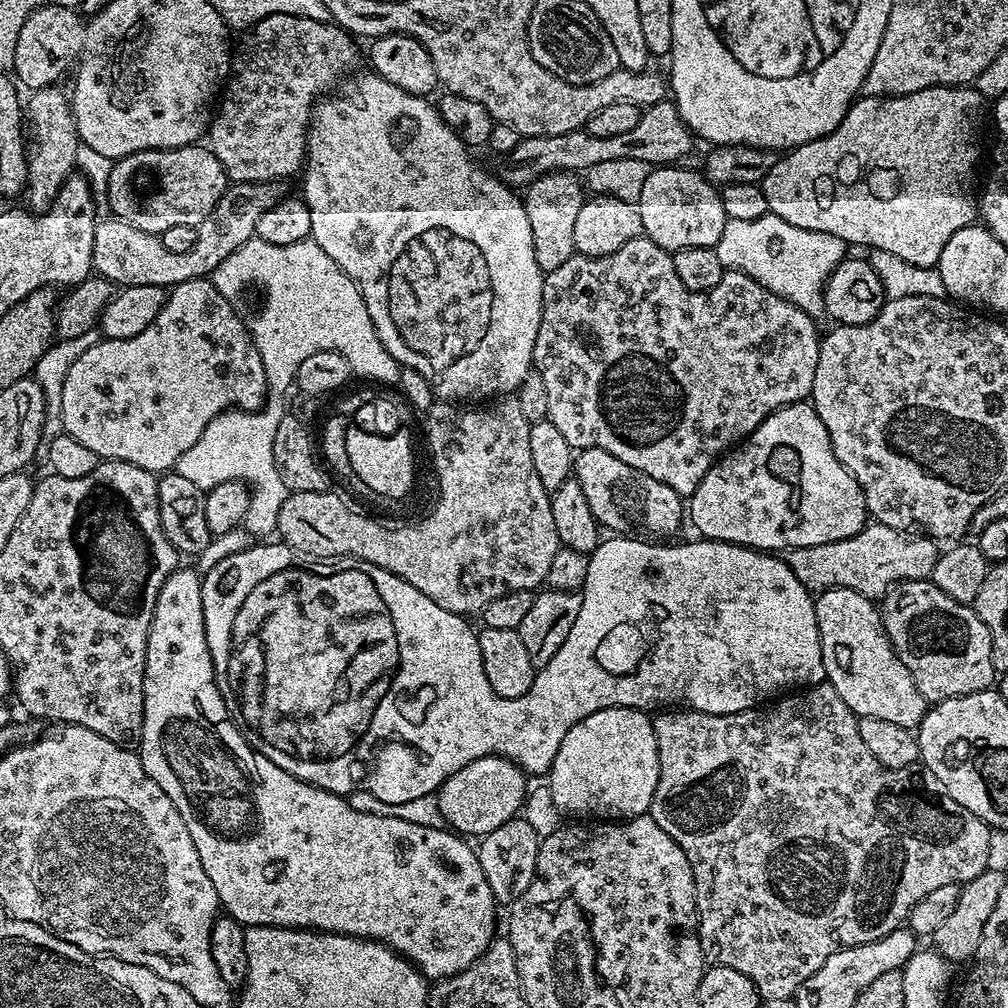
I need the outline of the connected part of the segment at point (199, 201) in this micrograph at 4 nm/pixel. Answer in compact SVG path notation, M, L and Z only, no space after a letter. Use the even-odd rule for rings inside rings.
M187 144L185 148L155 148L119 157L108 172L111 215L138 230L157 234L170 226L196 228L218 206L218 198L230 183L211 147L200 147Z

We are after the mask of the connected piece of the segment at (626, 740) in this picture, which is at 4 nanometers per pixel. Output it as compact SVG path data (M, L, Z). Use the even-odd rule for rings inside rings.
M603 708L578 722L562 738L546 786L561 814L619 822L651 809L659 777L652 716L638 708Z

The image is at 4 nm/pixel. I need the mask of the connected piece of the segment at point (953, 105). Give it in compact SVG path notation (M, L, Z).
M941 86L939 88L927 88L918 90L914 94L905 96L866 96L861 95L842 118L842 122L830 134L818 138L814 142L800 144L797 148L787 149L776 161L759 186L762 194L766 194L766 206L769 213L782 222L790 222L790 226L798 226L802 230L821 232L822 234L834 234L834 238L842 238L845 245L865 244L868 250L885 252L886 254L898 254L902 262L910 262L914 266L926 266L927 268L939 265L942 258L942 246L958 234L967 224L973 223L978 216L978 192L972 189L976 184L976 176L972 173L972 164L964 160L972 152L972 143L980 132L980 123L986 120L986 97L976 91L972 86Z

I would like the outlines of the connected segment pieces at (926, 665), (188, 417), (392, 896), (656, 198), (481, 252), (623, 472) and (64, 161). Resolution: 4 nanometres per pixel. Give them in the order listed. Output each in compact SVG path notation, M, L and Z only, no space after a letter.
M931 579L893 584L878 607L886 634L924 700L935 702L978 694L989 691L997 683L990 630L976 616L975 607L950 598Z
M211 279L182 282L168 292L168 297L158 318L154 318L154 322L150 322L150 326L146 326L146 330L142 330L142 334L134 334L134 338L122 338L121 340L97 339L94 346L86 349L73 362L66 374L66 382L62 382L62 410L58 420L59 423L64 423L63 431L70 438L78 438L78 442L82 442L82 446L94 450L94 454L100 460L121 460L130 462L134 466L142 466L142 470L164 474L175 469L178 458L182 458L182 454L186 454L186 450L190 450L190 446L194 446L194 442L198 442L198 438L202 438L202 430L206 430L206 426L210 426L210 422L214 422L214 418L218 418L218 414L229 410L261 411L270 395L266 370L262 366L262 354L258 350L256 341L252 339L249 325L245 321L244 324L240 321L240 316L232 309L232 304L233 301L229 297L223 296L213 286Z
M177 567L176 571L166 578L162 590L158 594L158 602L154 606L154 618L150 622L148 649L146 650L146 670L144 671L144 725L138 745L138 755L146 774L162 786L166 798L174 802L178 814L186 822L186 830L190 830L190 838L194 838L194 847L198 849L198 858L202 858L202 866L206 870L206 878L214 882L214 890L220 899L221 909L238 923L251 926L253 924L273 924L279 928L310 928L318 932L337 932L343 936L358 936L369 940L379 940L400 953L405 960L415 964L420 975L435 982L445 976L453 976L466 970L490 946L497 935L496 908L498 901L490 890L490 882L486 882L486 874L482 874L480 857L477 849L472 848L465 837L441 826L431 828L418 825L403 818L384 817L372 813L359 813L351 808L349 801L343 796L336 796L324 788L302 782L294 778L294 774L286 774L270 758L256 752L246 742L244 733L230 719L226 710L224 696L216 685L214 662L210 658L210 650L206 646L206 626L202 614L202 576L195 567Z
M679 166L653 167L646 178L646 186L642 186L638 207L642 214L644 235L670 253L683 248L715 248L718 238L722 238L724 224L729 219L722 210L719 191L699 171Z
M353 75L345 79L335 94L315 105L308 126L308 151L302 165L302 199L310 210L311 239L322 246L322 250L326 250L336 265L360 287L366 310L370 310L370 318L382 346L386 346L388 353L401 366L413 368L424 375L441 401L472 402L475 396L496 398L501 394L515 393L534 368L532 351L538 338L545 278L545 273L541 272L534 258L534 238L530 234L530 218L526 218L524 201L503 180L493 173L492 177L486 169L479 168L472 161L473 153L468 145L461 142L459 133L440 117L439 107L431 99L398 90L398 86L386 82L386 78L381 76L367 75Z
M597 448L579 449L574 456L574 479L582 486L582 494L586 494L586 502L590 502L590 510L594 514L597 524L603 526L605 529L632 530L628 528L645 528L648 532L672 532L679 526L680 519L685 519L685 501L674 490L670 490L670 486L666 486L666 482L658 482L658 478L650 478L650 474L646 474L642 470L634 470L634 466L626 466L626 462L622 462L622 458L614 458L614 454L606 454L606 450L598 450Z
M60 86L37 88L26 100L26 120L30 125L30 151L28 153L27 207L39 214L52 207L67 176L73 175L76 155L82 152L80 135L72 117L72 102L67 91Z

